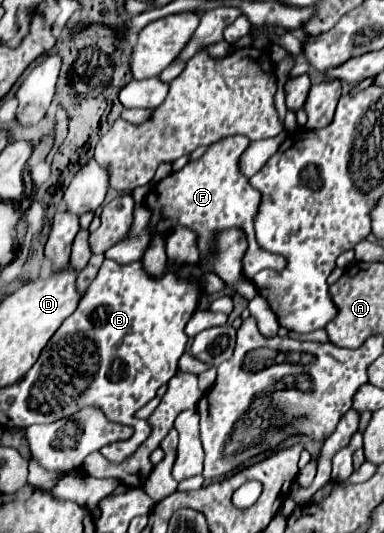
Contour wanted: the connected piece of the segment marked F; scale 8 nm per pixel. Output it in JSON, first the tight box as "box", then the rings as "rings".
{"box":[147,135,285,279],"rings":[[[233,135],[225,141],[217,141],[217,145],[211,145],[199,161],[187,163],[181,171],[175,171],[161,183],[157,183],[155,191],[151,189],[147,195],[147,207],[153,213],[153,221],[149,223],[151,233],[167,235],[169,229],[185,225],[197,233],[203,257],[211,251],[215,231],[241,227],[247,233],[249,241],[249,249],[243,259],[243,271],[249,279],[253,279],[253,275],[261,269],[283,269],[285,259],[277,257],[275,253],[259,249],[259,245],[255,243],[253,219],[261,203],[261,193],[253,189],[249,185],[249,179],[239,171],[239,159],[249,145],[251,141],[245,135]]]}

